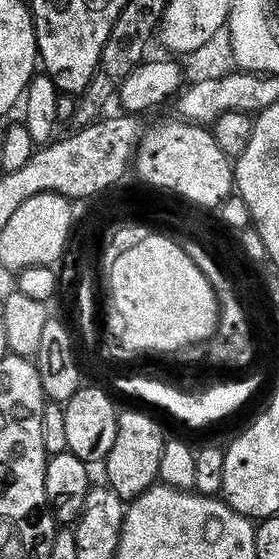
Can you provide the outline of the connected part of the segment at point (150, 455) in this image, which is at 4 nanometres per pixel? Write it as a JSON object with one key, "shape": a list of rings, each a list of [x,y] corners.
{"shape":[[[121,409],[116,416],[114,444],[104,457],[102,469],[107,485],[123,500],[136,498],[157,485],[160,473],[158,464],[162,460],[162,448],[166,441],[166,433],[144,410]]]}

